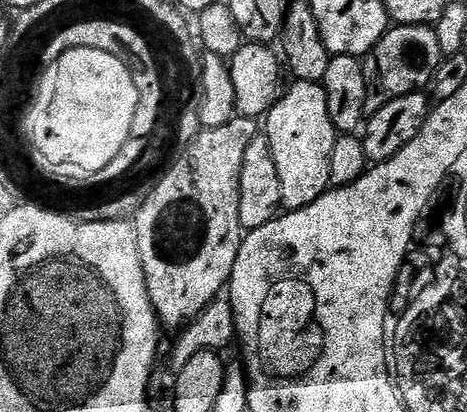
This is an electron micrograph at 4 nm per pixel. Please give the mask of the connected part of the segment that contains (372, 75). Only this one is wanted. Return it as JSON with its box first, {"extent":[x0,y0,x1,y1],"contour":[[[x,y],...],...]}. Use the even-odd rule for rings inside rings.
{"extent":[363,25,442,114],"contour":[[[393,25],[386,29],[377,46],[363,61],[367,79],[366,114],[379,111],[379,107],[391,103],[391,99],[399,99],[399,95],[411,95],[424,90],[432,82],[442,60],[439,35],[436,34],[434,26]]]}

